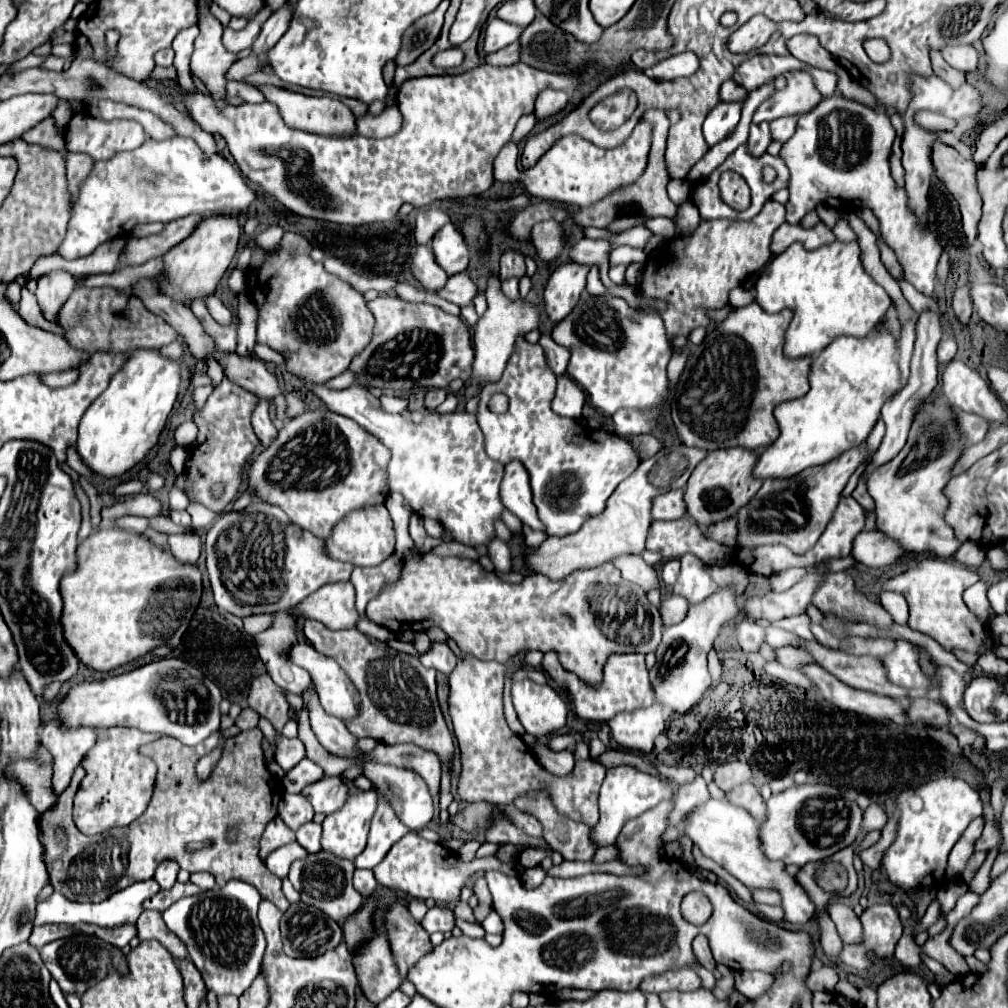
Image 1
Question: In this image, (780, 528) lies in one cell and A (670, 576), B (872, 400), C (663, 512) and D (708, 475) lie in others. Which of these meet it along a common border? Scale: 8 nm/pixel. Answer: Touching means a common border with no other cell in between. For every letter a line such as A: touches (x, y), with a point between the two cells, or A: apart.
A: apart
B: touches (812, 465)
C: apart
D: touches (751, 498)

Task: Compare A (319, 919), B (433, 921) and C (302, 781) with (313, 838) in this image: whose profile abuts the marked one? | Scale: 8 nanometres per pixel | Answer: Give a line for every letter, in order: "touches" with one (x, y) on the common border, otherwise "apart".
A: apart
B: apart
C: apart

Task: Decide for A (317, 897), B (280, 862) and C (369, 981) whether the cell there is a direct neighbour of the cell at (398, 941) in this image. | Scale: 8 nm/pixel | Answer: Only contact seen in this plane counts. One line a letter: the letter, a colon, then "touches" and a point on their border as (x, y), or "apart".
A: apart
B: apart
C: touches (393, 957)

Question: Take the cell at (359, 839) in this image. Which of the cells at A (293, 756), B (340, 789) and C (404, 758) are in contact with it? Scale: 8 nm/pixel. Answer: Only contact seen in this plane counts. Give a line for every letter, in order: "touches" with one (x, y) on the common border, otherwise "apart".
A: apart
B: touches (343, 806)
C: apart

